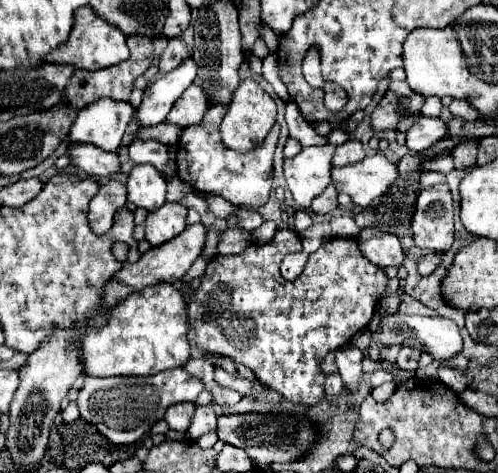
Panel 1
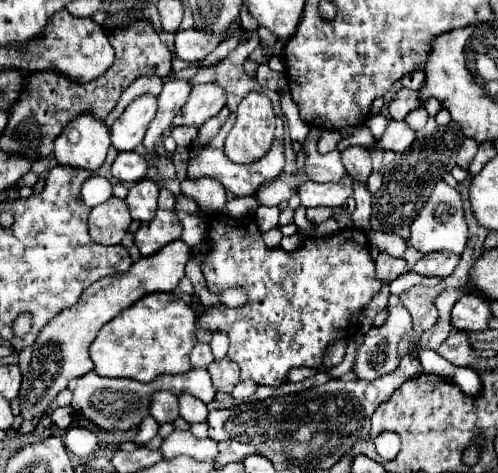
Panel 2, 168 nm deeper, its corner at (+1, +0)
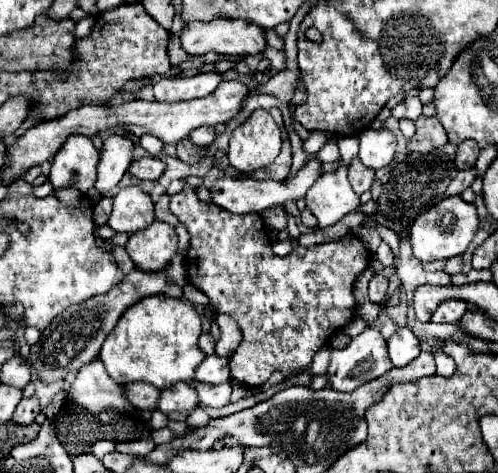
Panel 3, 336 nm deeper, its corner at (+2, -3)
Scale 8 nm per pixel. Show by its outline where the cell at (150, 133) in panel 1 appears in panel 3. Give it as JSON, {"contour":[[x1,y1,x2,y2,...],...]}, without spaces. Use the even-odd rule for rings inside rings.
{"contour":[[201,126,189,134,189,140,193,140,197,146,211,146,217,138,217,130,213,126]]}

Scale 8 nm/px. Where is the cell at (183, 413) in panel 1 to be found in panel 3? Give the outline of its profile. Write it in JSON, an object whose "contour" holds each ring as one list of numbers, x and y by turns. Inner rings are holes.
{"contour":[[127,382,123,384,125,396,127,400,131,400,131,404,139,410,155,410,157,408,157,400,159,400,159,390,151,384,143,384,143,382]]}

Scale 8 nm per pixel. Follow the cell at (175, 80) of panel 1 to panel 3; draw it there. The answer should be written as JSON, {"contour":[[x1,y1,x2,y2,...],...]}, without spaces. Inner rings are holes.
{"contour":[[127,134,109,136,103,142,95,182,95,190,99,196,109,194,119,184,119,180,123,178,123,174,131,164,131,158,133,158,133,142,129,140]]}

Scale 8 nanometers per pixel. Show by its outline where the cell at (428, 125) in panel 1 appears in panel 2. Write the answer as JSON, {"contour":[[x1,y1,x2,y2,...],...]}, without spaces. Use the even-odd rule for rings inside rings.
{"contour":[[390,121,388,129,384,131,382,139,374,143,376,149,392,149,392,151,406,151,416,141,416,131,408,127,406,121]]}

